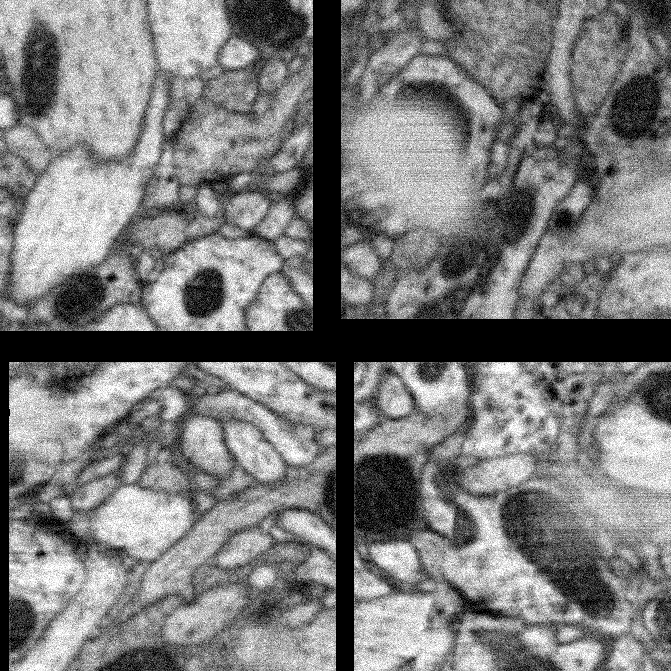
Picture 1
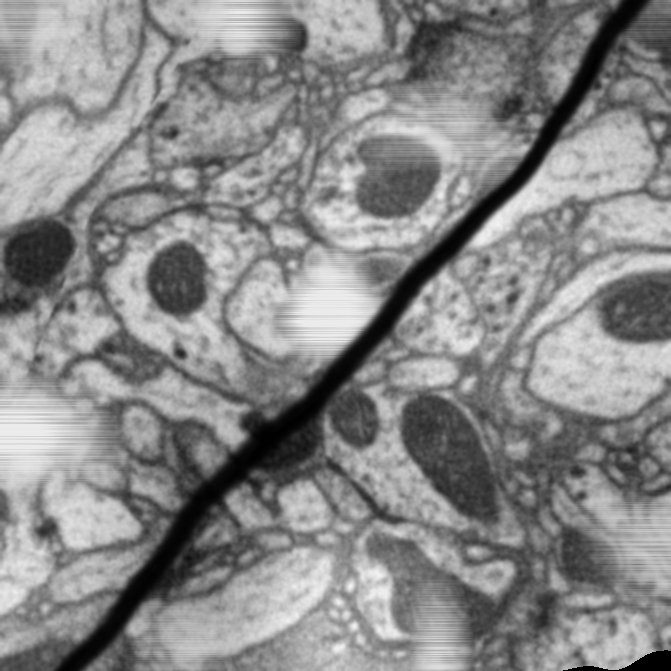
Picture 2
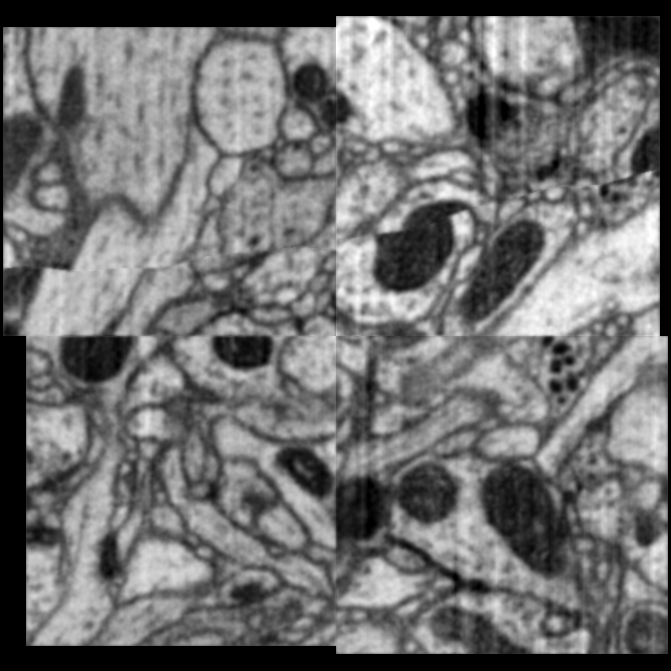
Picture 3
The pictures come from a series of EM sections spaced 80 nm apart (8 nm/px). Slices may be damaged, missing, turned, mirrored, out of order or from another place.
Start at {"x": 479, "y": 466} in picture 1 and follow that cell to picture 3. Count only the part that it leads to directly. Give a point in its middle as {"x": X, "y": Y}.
{"x": 520, "y": 440}

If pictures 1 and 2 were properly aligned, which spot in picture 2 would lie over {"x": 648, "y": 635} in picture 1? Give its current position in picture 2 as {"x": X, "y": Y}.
{"x": 554, "y": 563}

